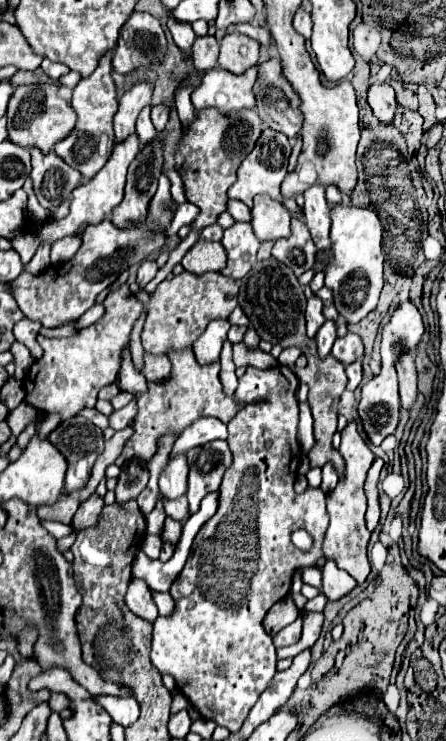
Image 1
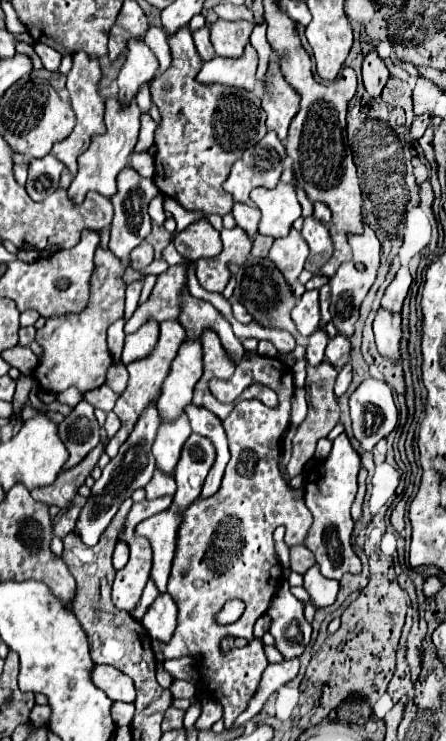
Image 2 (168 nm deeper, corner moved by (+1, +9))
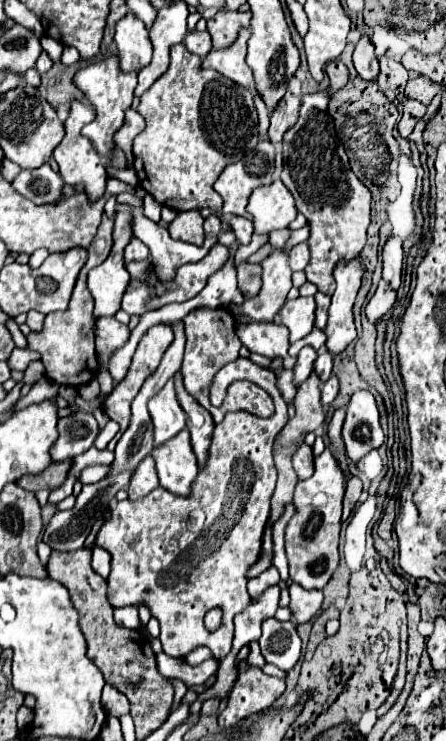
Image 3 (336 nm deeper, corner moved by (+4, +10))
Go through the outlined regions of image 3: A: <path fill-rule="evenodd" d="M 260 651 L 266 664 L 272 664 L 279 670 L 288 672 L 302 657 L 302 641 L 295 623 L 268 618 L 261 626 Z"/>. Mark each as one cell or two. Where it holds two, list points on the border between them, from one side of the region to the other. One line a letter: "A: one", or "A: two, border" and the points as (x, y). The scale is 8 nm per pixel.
A: one

